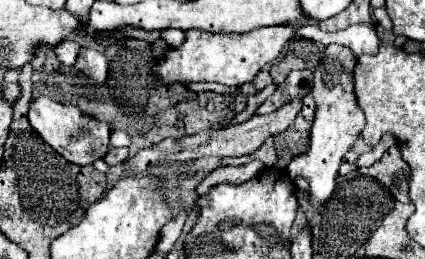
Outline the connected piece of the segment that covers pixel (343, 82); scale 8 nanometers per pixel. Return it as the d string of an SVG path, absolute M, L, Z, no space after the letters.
M330 44L324 50L324 58L314 70L312 98L316 102L316 116L310 128L310 150L302 156L296 156L286 166L290 178L304 176L310 182L308 192L310 192L310 202L314 206L324 204L334 192L338 166L365 126L364 112L360 110L354 94L354 64L356 64L356 56L346 46Z

